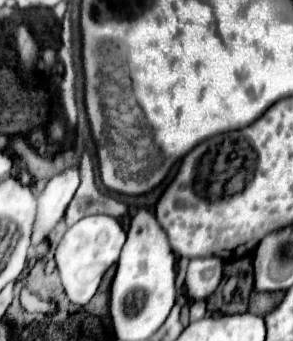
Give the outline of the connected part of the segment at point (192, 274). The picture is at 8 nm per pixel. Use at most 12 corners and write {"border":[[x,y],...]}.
{"border":[[218,258],[188,264],[190,300],[206,300],[218,286]]}

